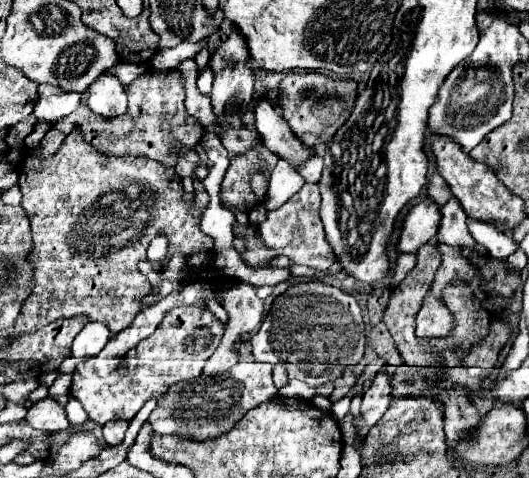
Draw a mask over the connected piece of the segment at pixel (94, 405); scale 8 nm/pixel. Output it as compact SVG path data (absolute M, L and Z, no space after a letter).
M205 352L187 360L143 360L129 356L111 360L101 360L99 356L87 358L79 362L77 370L73 372L73 384L69 394L83 404L89 420L99 426L105 426L113 420L131 420L147 400L161 400L173 384L181 380L199 378L203 372L203 364L207 364L207 356L209 354Z

